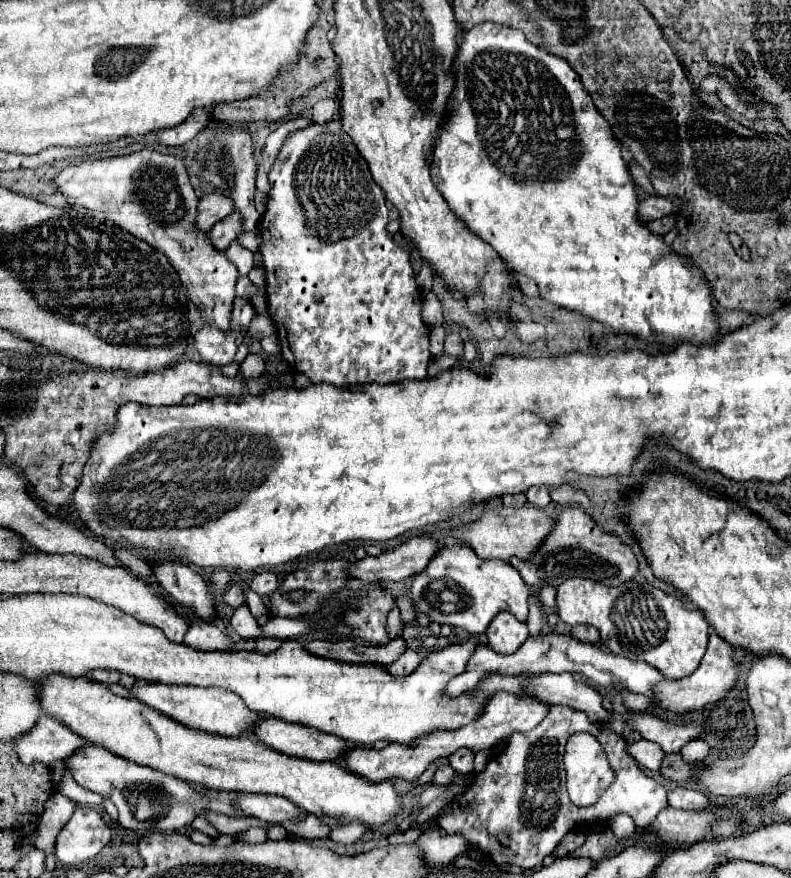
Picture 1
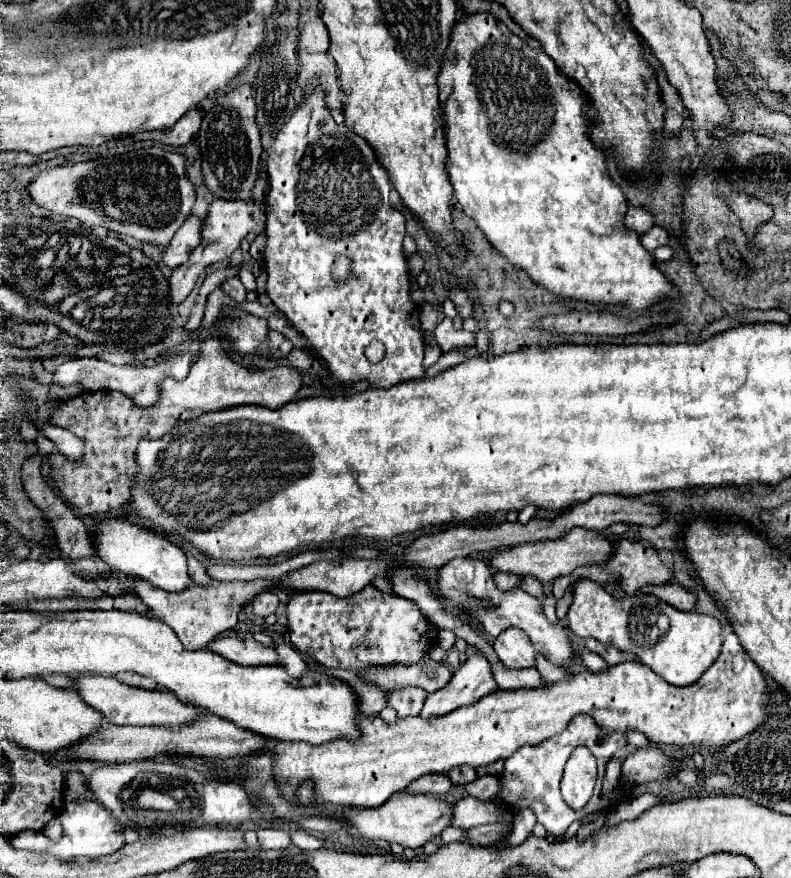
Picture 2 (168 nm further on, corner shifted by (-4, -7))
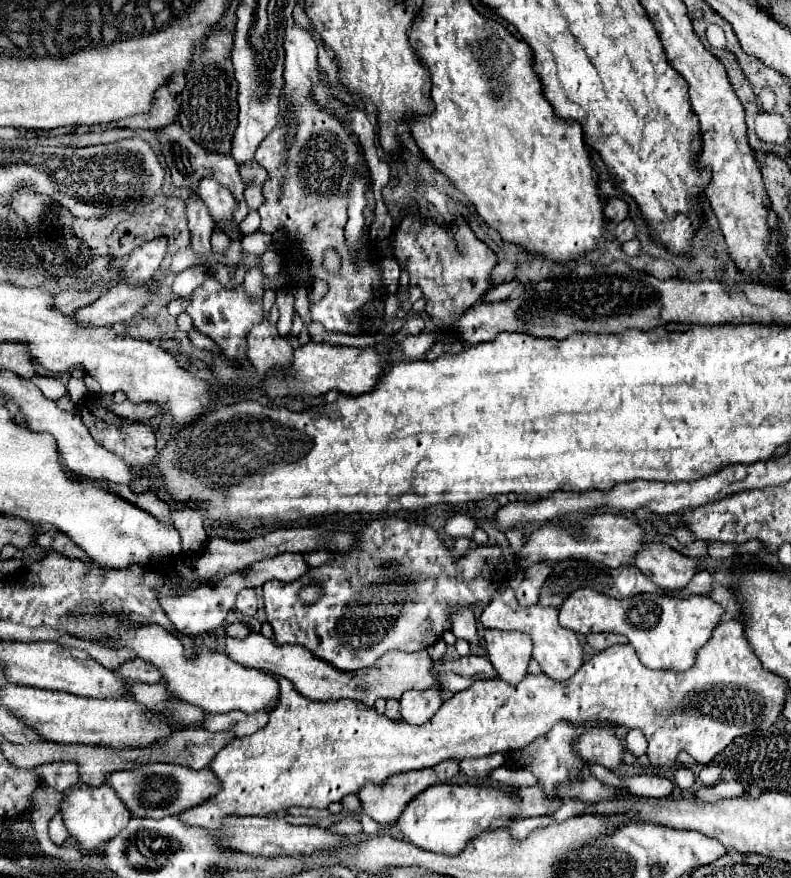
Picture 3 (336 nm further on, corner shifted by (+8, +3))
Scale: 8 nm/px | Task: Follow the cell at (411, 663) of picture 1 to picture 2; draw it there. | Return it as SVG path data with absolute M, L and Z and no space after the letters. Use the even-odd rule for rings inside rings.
M402 687L394 691L388 699L388 705L398 711L400 719L406 719L410 715L418 715L422 711L422 701L424 701L424 691L416 687Z

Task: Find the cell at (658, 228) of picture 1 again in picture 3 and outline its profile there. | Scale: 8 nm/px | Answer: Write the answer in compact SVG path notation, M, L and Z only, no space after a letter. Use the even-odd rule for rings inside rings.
M626 219L626 221L622 221L622 223L616 225L616 239L620 243L626 243L626 241L636 239L636 227L634 227L634 221L632 219Z

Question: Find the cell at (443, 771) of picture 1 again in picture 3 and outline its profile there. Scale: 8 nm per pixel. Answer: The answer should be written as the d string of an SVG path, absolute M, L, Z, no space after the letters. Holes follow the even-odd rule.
M434 769L408 771L408 775L396 775L396 779L380 783L380 787L372 787L372 783L368 783L368 787L358 793L358 797L366 815L382 825L394 825L406 803L412 801L420 791L436 783L438 777Z

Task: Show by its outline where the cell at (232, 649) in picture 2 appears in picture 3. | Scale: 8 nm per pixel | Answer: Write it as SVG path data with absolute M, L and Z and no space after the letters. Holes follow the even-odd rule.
M250 633L244 639L226 637L226 655L244 665L244 667L256 667L262 671L272 671L274 675L282 675L294 683L294 689L302 693L308 699L314 701L340 701L340 699L352 699L352 701L364 701L368 707L374 707L376 699L400 699L400 695L408 689L422 689L422 687L440 687L436 677L430 675L430 663L426 649L416 653L388 653L380 661L376 661L372 667L366 667L364 671L338 671L330 663L324 663L322 659L316 659L316 655L310 655L300 645L276 645L272 639L264 637L262 633Z

